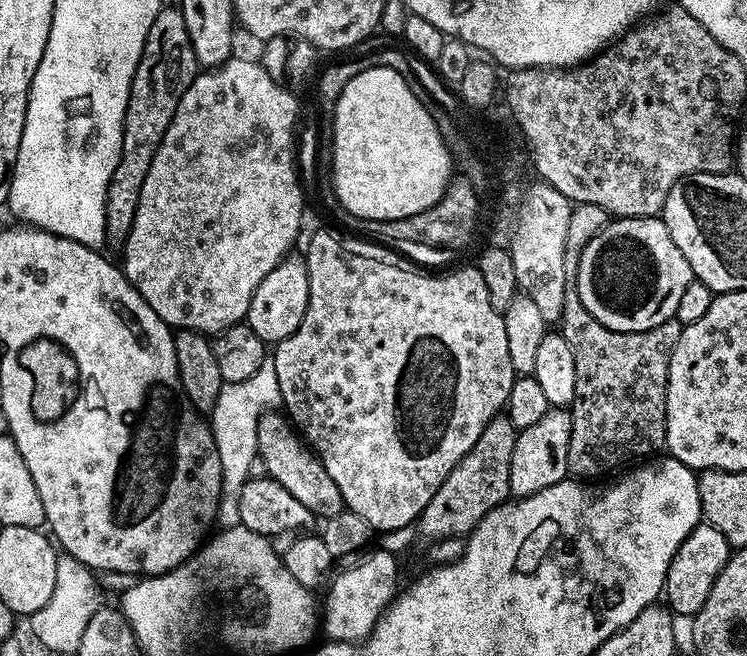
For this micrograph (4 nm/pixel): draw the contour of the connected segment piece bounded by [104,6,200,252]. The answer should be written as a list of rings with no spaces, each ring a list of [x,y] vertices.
[[[179,7],[161,8],[158,18],[150,26],[143,48],[143,58],[135,68],[131,80],[130,98],[123,120],[122,154],[119,155],[113,177],[106,190],[106,234],[105,247],[110,251],[121,251],[128,241],[141,198],[142,185],[147,171],[154,160],[162,137],[173,121],[174,110],[190,82],[199,75],[200,67],[197,56],[186,31],[186,18],[182,18]]]

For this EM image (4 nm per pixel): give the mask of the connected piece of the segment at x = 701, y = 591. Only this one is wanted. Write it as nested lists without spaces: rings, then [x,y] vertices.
[[[701,522],[678,546],[678,554],[670,562],[670,570],[666,574],[666,582],[662,593],[667,607],[671,609],[677,617],[685,616],[691,618],[698,610],[702,610],[702,602],[706,602],[706,597],[710,595],[710,586],[722,574],[730,555],[730,545],[727,538],[713,524]]]

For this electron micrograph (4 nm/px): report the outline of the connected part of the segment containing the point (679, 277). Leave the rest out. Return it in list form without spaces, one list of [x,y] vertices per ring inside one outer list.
[[[622,216],[608,224],[582,250],[574,286],[582,306],[615,332],[645,332],[673,319],[686,286],[693,282],[686,254],[674,246],[660,216]]]

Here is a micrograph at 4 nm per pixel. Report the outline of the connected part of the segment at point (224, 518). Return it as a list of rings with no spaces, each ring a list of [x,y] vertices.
[[[265,358],[262,366],[246,382],[224,383],[218,394],[218,402],[214,402],[210,413],[212,437],[218,446],[218,462],[222,462],[222,499],[216,509],[216,520],[221,529],[233,528],[240,523],[238,514],[238,498],[242,494],[242,486],[249,480],[249,464],[258,450],[258,418],[262,414],[279,409],[282,401],[278,390],[278,374],[274,374],[274,362]]]

